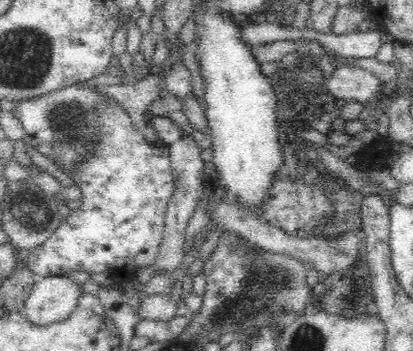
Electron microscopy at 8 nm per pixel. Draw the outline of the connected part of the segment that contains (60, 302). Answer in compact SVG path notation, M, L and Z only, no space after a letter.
M63 275L37 278L21 313L39 326L67 320L79 302L81 285Z

